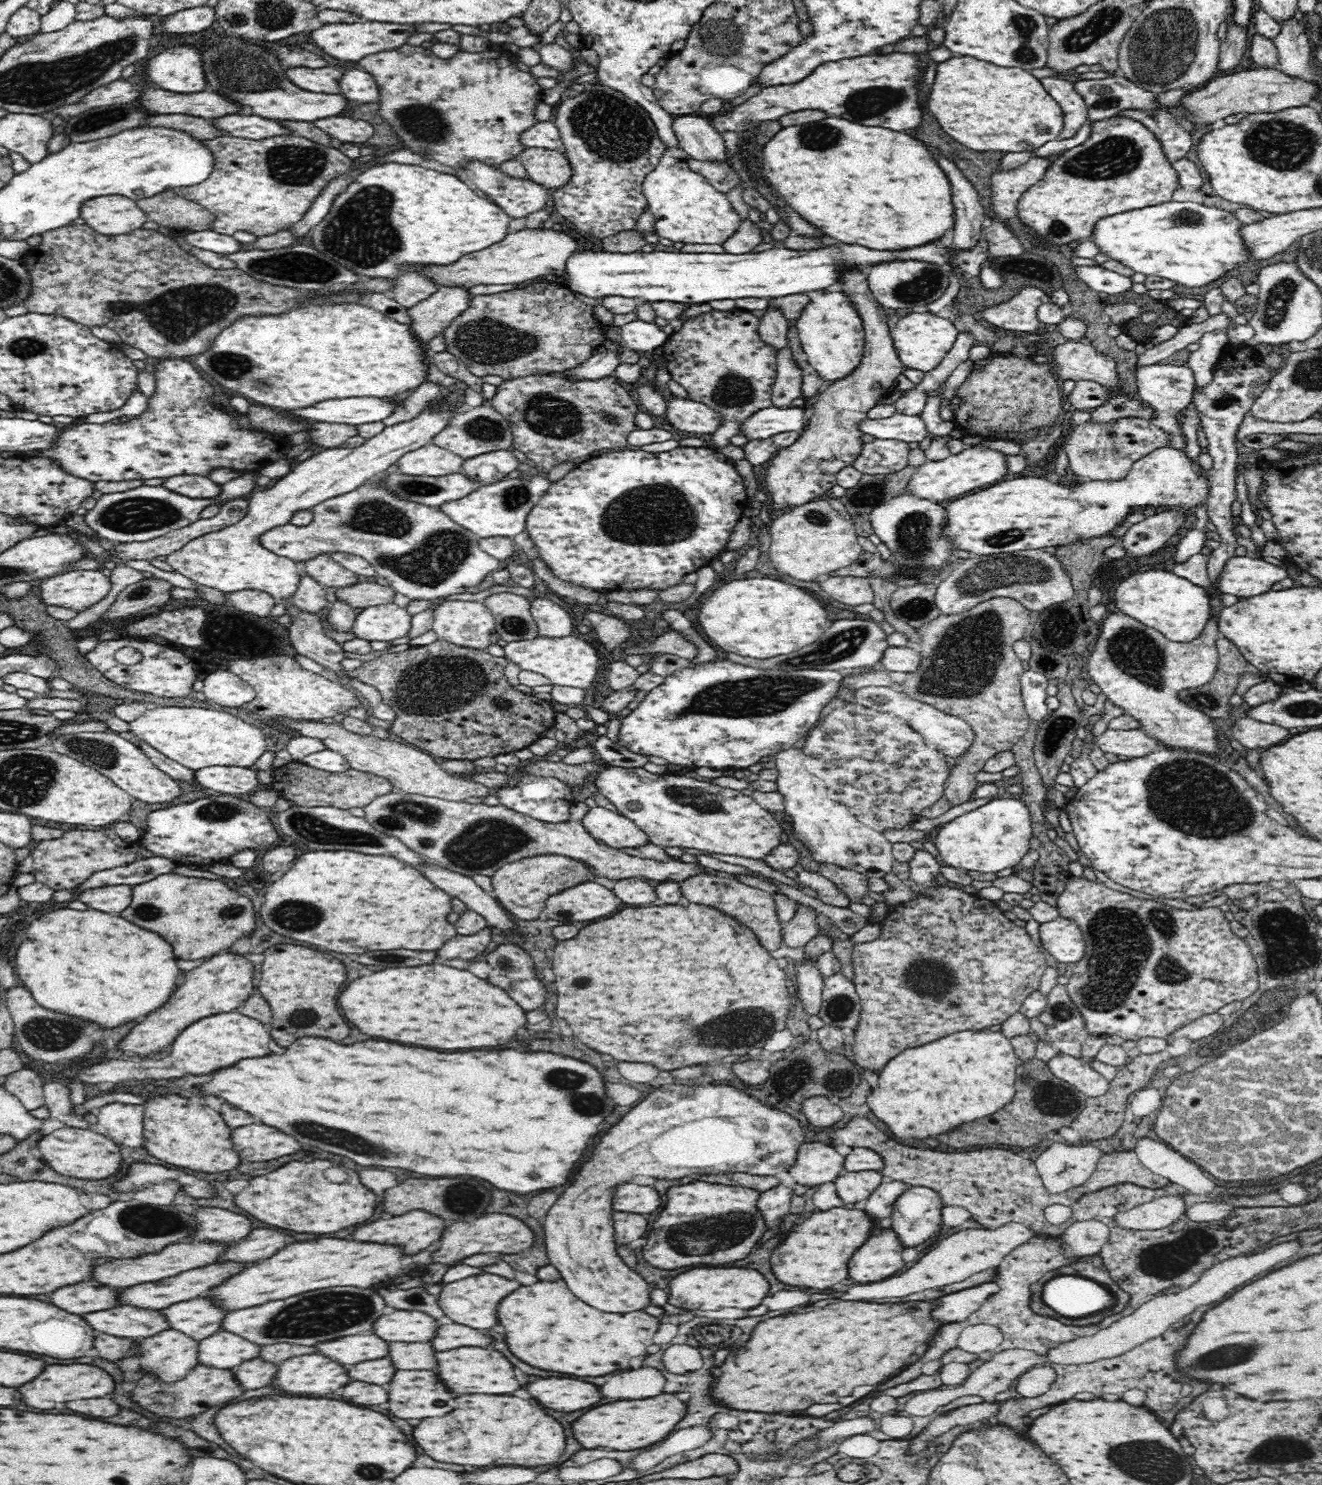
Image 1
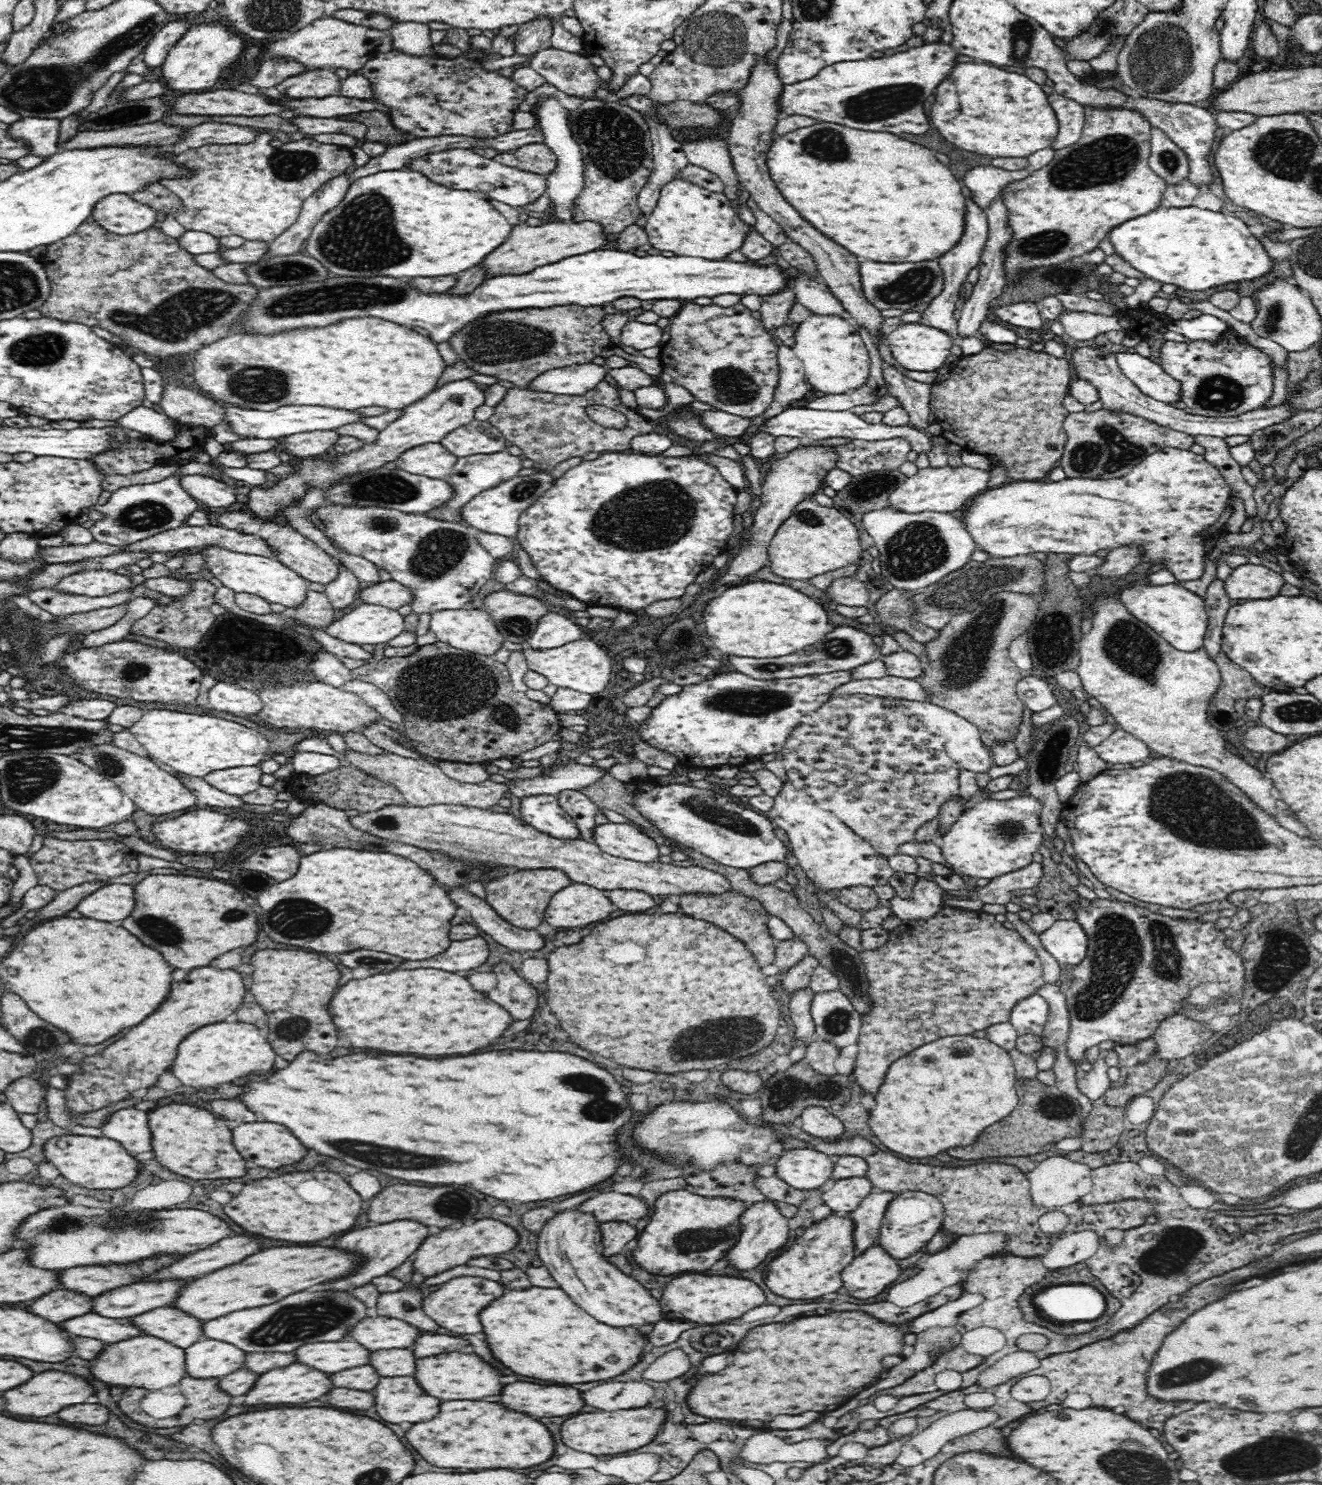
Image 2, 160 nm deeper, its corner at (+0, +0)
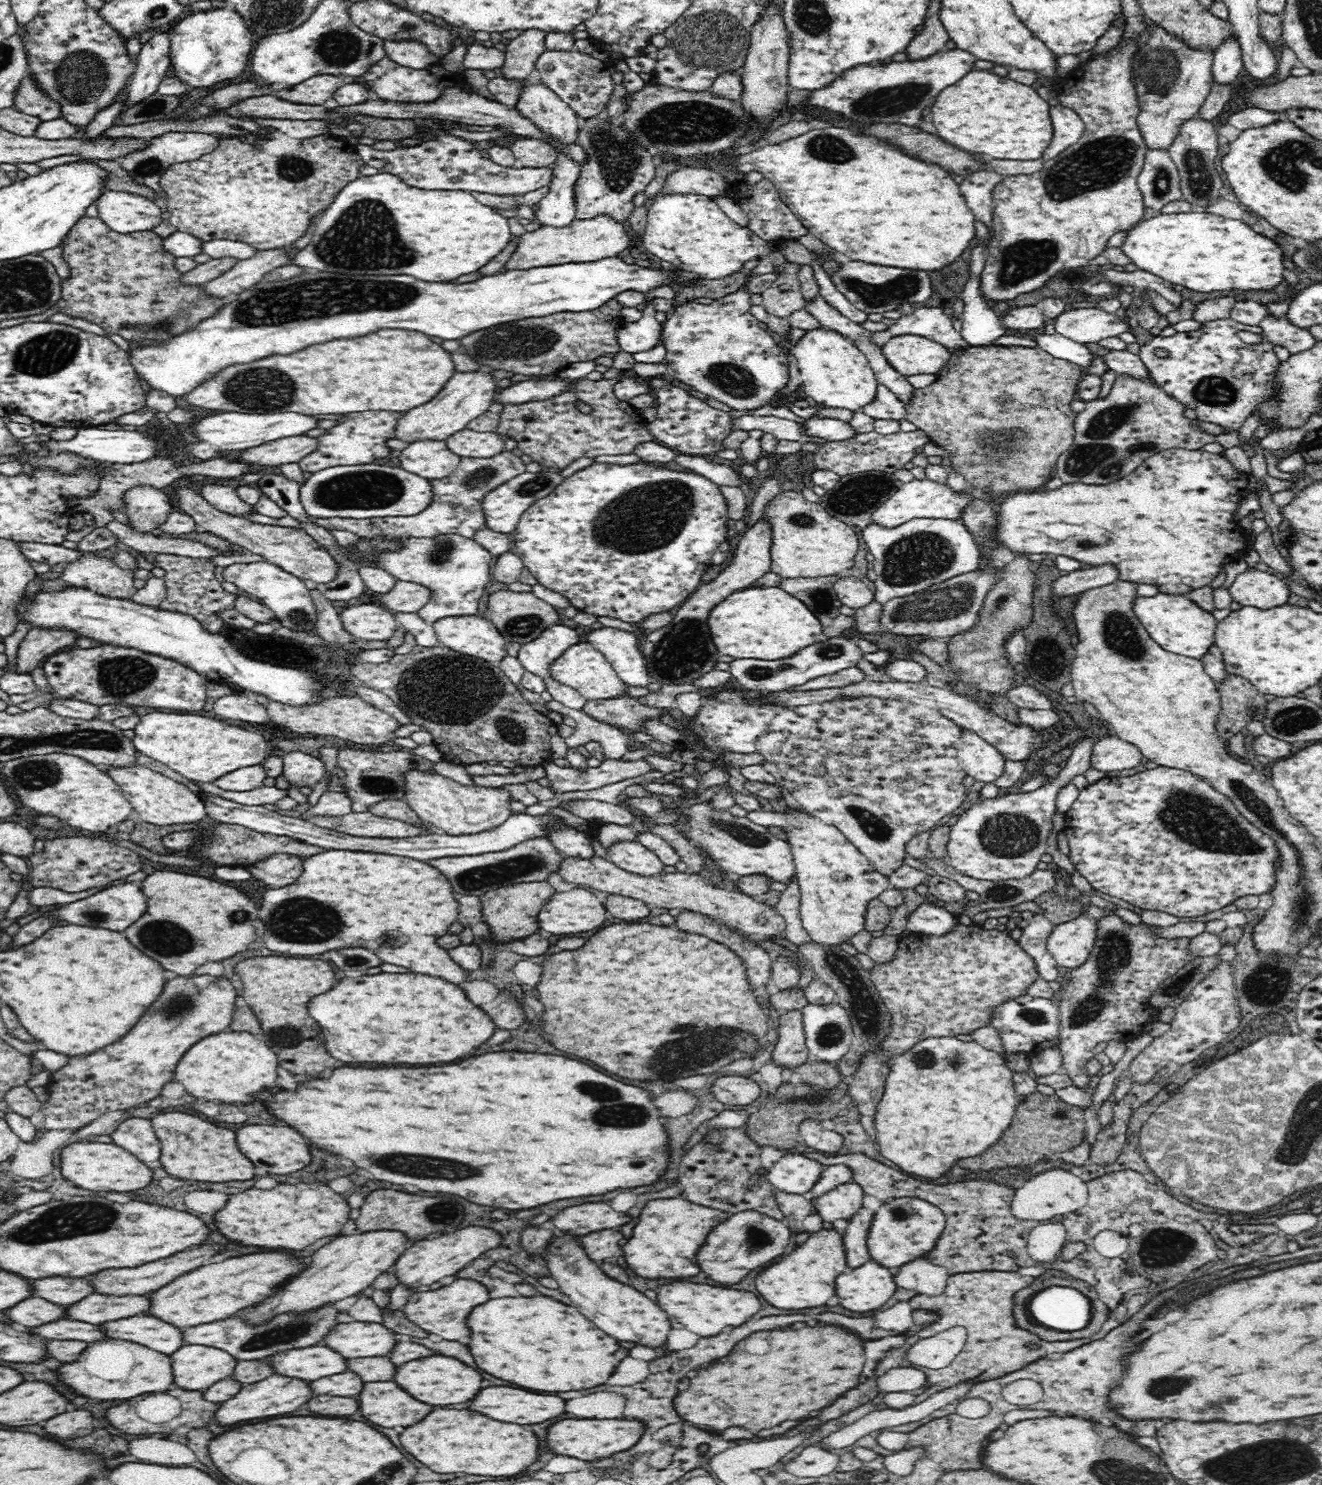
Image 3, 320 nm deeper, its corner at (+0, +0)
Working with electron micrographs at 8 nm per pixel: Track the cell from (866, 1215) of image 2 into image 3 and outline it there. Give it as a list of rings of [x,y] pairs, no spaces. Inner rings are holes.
[[[861,1207],[849,1220],[846,1234],[843,1236],[849,1270],[858,1268],[872,1259],[867,1247],[867,1236],[874,1213],[871,1209]]]

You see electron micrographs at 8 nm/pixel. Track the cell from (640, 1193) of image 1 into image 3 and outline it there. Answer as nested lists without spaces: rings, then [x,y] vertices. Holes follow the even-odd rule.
[[[588,1202],[566,1208],[550,1218],[547,1225],[558,1230],[572,1230],[576,1234],[590,1234],[592,1231],[616,1228],[630,1222],[630,1216],[614,1212],[606,1202]]]

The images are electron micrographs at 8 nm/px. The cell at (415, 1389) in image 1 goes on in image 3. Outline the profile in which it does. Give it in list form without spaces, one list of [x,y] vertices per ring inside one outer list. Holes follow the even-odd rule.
[[[393,1380],[364,1383],[356,1396],[362,1416],[382,1428],[412,1426],[422,1422],[426,1414],[432,1412],[432,1406],[418,1402],[400,1388],[403,1387]]]

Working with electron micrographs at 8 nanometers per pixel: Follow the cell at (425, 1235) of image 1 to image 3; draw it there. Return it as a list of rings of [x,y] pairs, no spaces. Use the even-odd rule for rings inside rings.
[[[380,1230],[380,1232],[368,1232],[368,1234],[358,1234],[358,1236],[340,1236],[326,1246],[322,1246],[318,1252],[314,1252],[312,1266],[292,1282],[292,1286],[284,1286],[276,1298],[268,1298],[268,1302],[254,1306],[252,1310],[240,1310],[240,1314],[248,1314],[248,1318],[256,1320],[246,1320],[250,1323],[260,1322],[269,1319],[268,1314],[276,1314],[276,1310],[308,1310],[312,1311],[325,1303],[335,1303],[348,1296],[359,1295],[361,1291],[370,1287],[370,1284],[382,1274],[390,1272],[398,1262],[399,1256],[410,1247],[412,1238],[406,1231]]]

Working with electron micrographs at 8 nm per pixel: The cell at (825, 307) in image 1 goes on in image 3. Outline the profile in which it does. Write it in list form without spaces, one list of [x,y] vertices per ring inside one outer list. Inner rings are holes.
[[[813,327],[793,346],[804,392],[819,406],[858,412],[876,396],[877,376],[851,339],[830,327]]]

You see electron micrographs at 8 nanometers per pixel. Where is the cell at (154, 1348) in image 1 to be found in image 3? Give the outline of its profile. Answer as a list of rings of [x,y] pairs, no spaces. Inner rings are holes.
[[[100,1340],[88,1344],[76,1362],[58,1368],[58,1376],[72,1394],[96,1400],[128,1400],[146,1392],[162,1393],[172,1388],[175,1380],[171,1355],[126,1340]]]

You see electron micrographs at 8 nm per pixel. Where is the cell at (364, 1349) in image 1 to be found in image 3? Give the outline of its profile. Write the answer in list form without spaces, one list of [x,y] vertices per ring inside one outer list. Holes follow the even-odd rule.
[[[320,1344],[274,1353],[266,1359],[276,1374],[306,1378],[307,1382],[346,1372],[348,1366],[347,1357]]]

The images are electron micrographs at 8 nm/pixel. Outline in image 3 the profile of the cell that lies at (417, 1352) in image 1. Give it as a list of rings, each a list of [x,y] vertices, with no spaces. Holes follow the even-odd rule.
[[[373,1355],[348,1360],[347,1370],[355,1372],[365,1383],[386,1382],[393,1380],[397,1367],[390,1355]]]

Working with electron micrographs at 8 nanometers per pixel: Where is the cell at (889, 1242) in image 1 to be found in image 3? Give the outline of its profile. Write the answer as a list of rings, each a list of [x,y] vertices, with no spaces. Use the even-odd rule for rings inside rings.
[[[875,1259],[840,1274],[835,1280],[839,1305],[850,1312],[868,1313],[890,1300],[897,1286],[888,1267]]]

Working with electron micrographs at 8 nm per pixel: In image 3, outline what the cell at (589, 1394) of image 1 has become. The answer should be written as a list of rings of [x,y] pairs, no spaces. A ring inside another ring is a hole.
[[[508,1386],[484,1388],[480,1390],[480,1398],[476,1398],[476,1402],[456,1406],[476,1406],[476,1410],[484,1410],[484,1414],[492,1414],[492,1418],[500,1418],[500,1422],[524,1424],[544,1422],[564,1412],[564,1400],[558,1396]]]

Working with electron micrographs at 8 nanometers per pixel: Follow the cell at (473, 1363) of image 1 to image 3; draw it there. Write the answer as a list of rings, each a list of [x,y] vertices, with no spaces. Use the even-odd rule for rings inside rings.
[[[434,1354],[399,1365],[393,1381],[399,1383],[408,1394],[412,1394],[412,1398],[420,1398],[420,1402],[432,1402],[432,1406],[448,1406],[472,1398],[480,1388],[482,1376],[456,1358]]]

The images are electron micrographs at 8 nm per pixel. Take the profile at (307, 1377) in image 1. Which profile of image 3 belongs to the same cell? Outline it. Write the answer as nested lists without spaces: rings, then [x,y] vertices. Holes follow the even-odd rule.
[[[272,1374],[258,1382],[243,1385],[243,1387],[230,1400],[220,1403],[212,1422],[220,1426],[232,1426],[236,1422],[248,1422],[256,1418],[272,1418],[276,1414],[286,1414],[298,1410],[304,1402],[308,1402],[314,1394],[306,1382],[296,1380],[295,1376]]]

